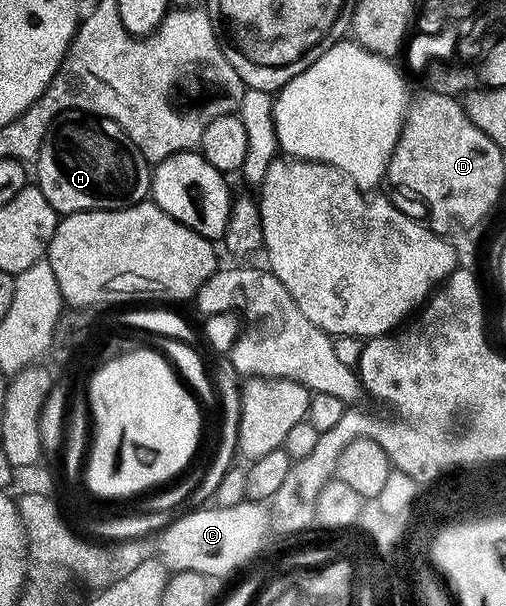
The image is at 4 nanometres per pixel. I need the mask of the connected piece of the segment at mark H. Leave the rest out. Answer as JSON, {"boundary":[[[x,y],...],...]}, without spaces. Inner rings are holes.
{"boundary":[[[62,112],[54,119],[42,145],[36,161],[38,189],[48,198],[48,202],[59,214],[72,212],[111,212],[117,208],[130,208],[141,204],[150,196],[151,161],[124,134],[124,130],[107,116],[95,116],[92,112]]]}

